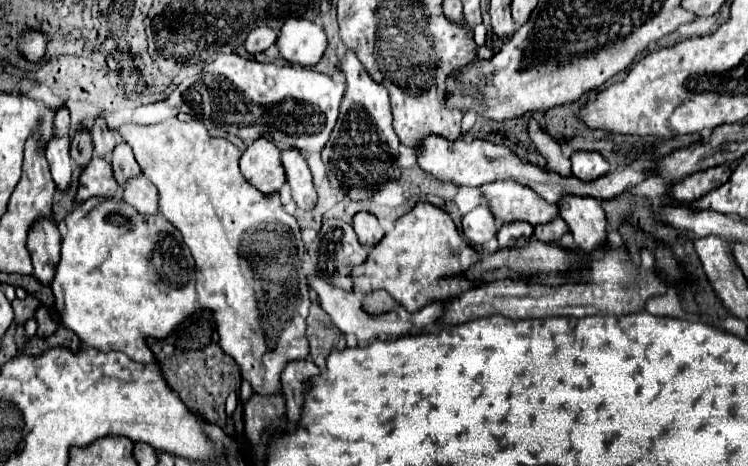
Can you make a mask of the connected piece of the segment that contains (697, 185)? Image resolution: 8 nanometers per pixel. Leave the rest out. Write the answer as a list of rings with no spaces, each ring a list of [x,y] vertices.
[[[721,164],[721,166],[713,166],[713,168],[707,168],[703,172],[695,172],[691,176],[687,176],[683,182],[675,184],[671,188],[671,196],[675,200],[695,200],[695,198],[701,198],[703,194],[723,186],[727,180],[731,178],[731,170],[729,166]]]

